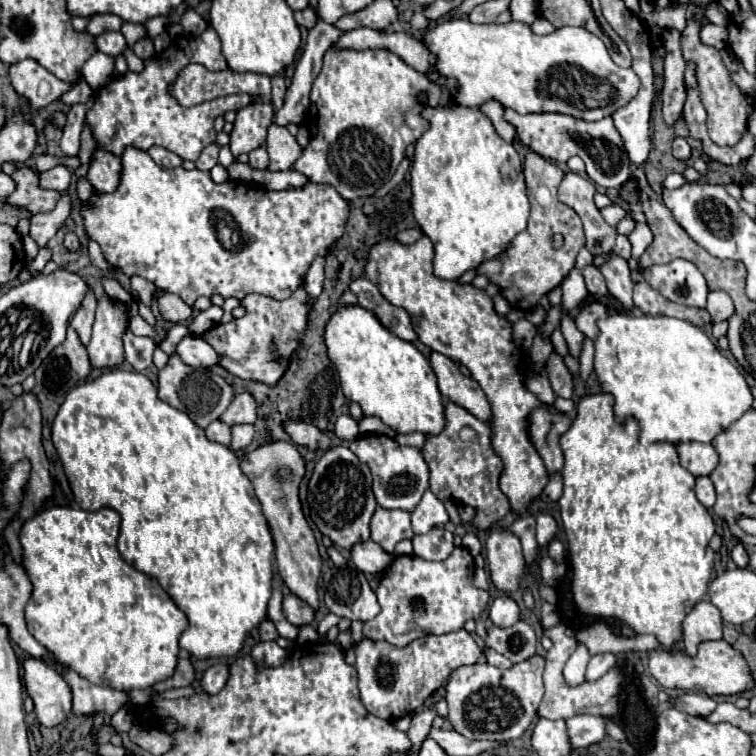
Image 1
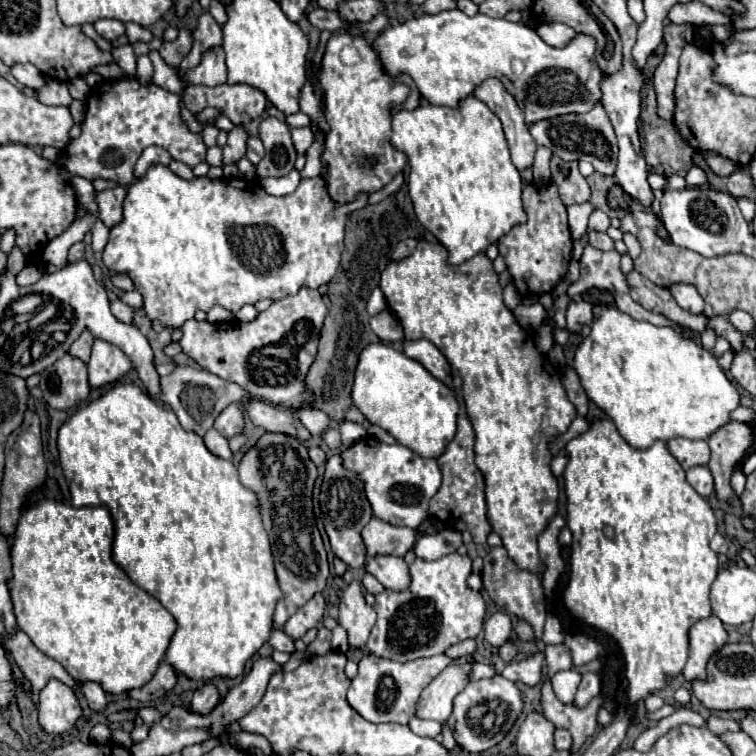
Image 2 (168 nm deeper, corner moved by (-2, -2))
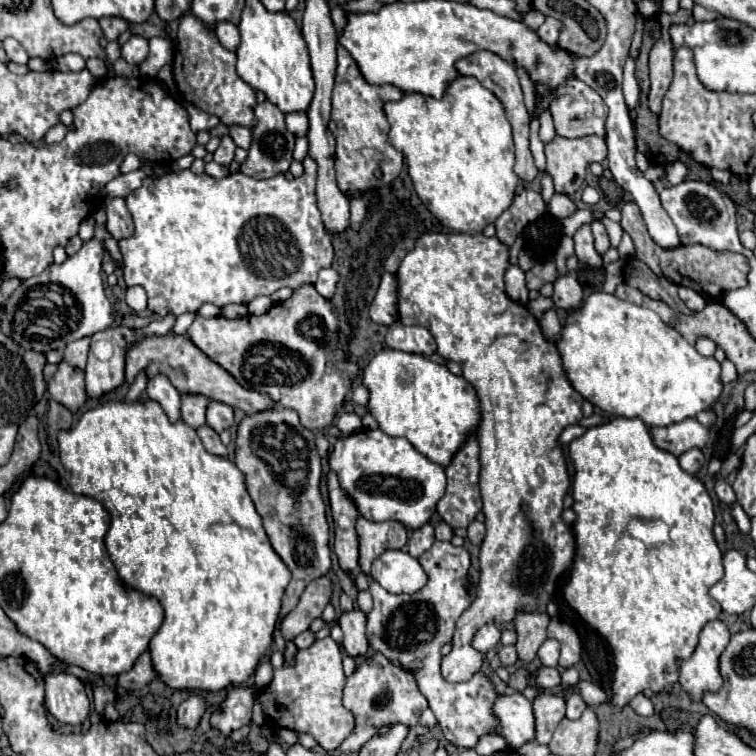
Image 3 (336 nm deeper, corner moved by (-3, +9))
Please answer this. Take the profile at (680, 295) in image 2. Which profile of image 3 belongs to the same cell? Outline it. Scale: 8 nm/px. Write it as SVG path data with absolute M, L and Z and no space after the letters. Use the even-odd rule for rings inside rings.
M680 287L680 299L682 299L692 311L702 311L702 309L706 307L706 299L704 299L700 293L696 293L694 289L690 289L690 287Z

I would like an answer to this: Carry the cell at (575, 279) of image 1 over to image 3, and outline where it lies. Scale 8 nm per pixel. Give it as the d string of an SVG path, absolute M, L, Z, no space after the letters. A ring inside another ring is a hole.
M554 193L552 199L550 199L550 205L548 205L548 211L550 211L556 219L566 219L566 217L570 217L570 215L576 213L576 205L574 205L574 201L572 201L568 195Z

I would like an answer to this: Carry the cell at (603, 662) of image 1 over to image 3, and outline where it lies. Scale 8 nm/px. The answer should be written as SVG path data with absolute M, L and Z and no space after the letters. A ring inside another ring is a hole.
M574 687L570 693L566 693L566 717L578 719L584 709L586 709L586 703L584 703L580 691Z

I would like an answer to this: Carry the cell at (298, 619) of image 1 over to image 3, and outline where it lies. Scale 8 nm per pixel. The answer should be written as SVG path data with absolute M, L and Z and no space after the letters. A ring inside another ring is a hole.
M320 577L320 579L314 579L306 591L302 593L298 605L294 611L290 611L280 629L282 629L282 635L284 639L294 639L298 633L306 631L310 627L310 623L322 615L324 607L328 605L330 601L330 595L332 595L332 585L330 585L330 579L328 577Z

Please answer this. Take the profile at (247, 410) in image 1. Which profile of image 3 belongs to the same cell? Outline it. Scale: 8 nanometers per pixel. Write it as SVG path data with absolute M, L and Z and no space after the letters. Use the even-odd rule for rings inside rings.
M212 401L206 411L206 423L218 433L224 429L230 429L234 425L234 409L226 403Z

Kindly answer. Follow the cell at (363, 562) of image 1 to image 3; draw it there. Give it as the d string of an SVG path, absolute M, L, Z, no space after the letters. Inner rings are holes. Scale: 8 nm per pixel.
M388 549L372 563L370 577L390 593L416 593L426 583L426 573L408 551Z

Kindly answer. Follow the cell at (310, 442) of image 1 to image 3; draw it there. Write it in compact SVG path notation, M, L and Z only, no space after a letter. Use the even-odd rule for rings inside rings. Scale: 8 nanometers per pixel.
M164 335L164 337L150 337L134 345L130 353L126 355L126 381L132 383L138 375L138 371L146 369L148 377L156 373L164 373L172 385L180 393L202 393L214 401L226 403L230 407L238 407L246 411L248 415L276 409L276 401L272 401L266 393L254 391L254 389L244 389L230 373L226 373L218 363L210 361L192 341L188 341L184 335Z

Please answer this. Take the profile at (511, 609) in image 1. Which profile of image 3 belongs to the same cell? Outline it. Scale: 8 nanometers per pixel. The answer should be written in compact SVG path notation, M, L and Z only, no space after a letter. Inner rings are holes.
M486 623L478 629L476 637L474 637L474 647L482 653L490 651L492 647L496 647L500 641L500 627L496 623Z

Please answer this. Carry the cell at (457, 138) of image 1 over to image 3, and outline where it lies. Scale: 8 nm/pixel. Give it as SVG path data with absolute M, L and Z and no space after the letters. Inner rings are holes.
M458 75L444 93L442 99L426 97L420 93L408 93L396 103L384 105L390 133L390 143L404 153L408 163L408 175L414 183L414 189L420 201L432 211L432 215L446 227L476 235L490 223L494 223L502 211L512 205L518 175L514 173L514 141L512 141L512 127L506 119L502 103L496 99L492 91L480 85L474 77Z

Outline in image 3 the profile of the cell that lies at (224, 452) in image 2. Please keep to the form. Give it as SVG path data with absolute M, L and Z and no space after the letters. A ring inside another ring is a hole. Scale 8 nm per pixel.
M202 425L202 427L196 429L196 433L198 433L198 437L200 437L202 443L204 443L204 447L206 447L210 453L220 455L220 457L226 457L226 455L228 455L226 445L220 441L220 435L218 435L214 429L210 429L208 425Z

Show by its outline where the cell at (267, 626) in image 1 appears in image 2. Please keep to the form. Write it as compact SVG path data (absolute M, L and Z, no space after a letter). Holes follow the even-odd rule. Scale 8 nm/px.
M273 630L273 632L271 632L269 644L271 644L275 650L287 652L287 654L293 654L293 652L295 652L295 642L293 642L285 632L281 632L281 630Z

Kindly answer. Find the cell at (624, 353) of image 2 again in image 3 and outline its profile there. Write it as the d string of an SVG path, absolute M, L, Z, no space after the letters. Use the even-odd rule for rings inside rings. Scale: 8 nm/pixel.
M604 291L592 293L584 305L572 311L562 327L558 351L564 361L566 375L578 393L602 411L618 417L638 417L648 427L672 425L710 409L722 395L720 363L714 357L702 357L674 327L666 325L652 309L622 301Z

